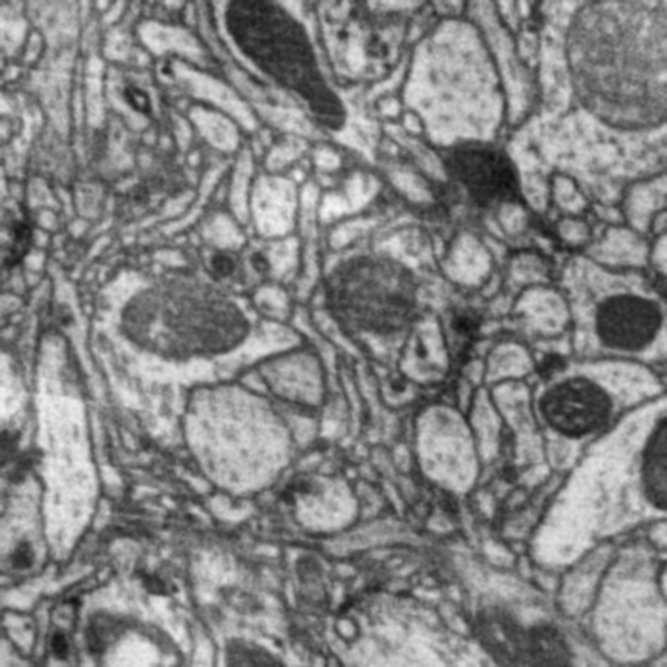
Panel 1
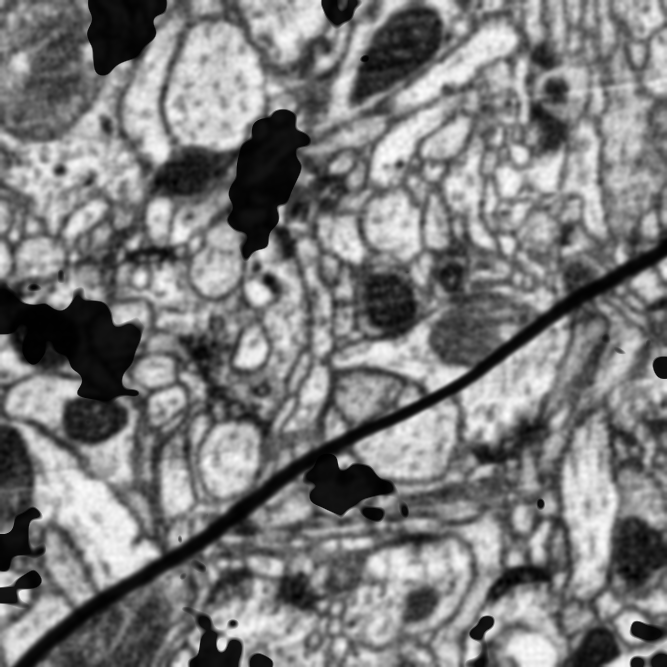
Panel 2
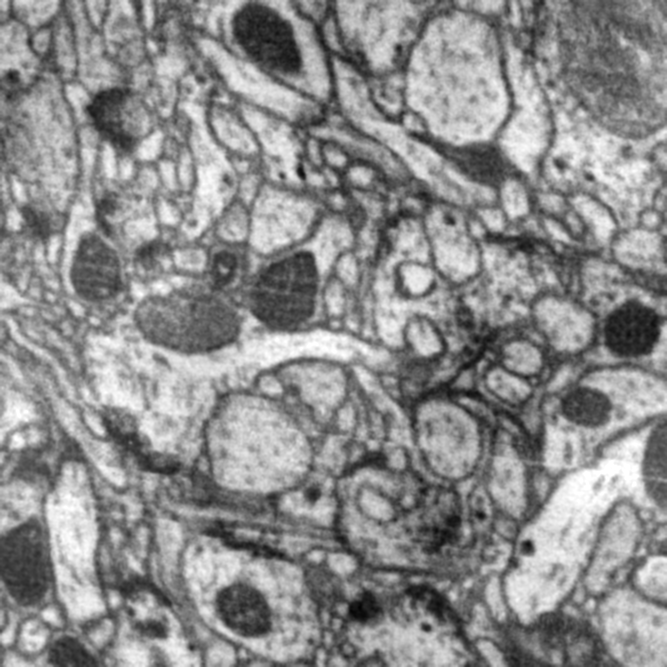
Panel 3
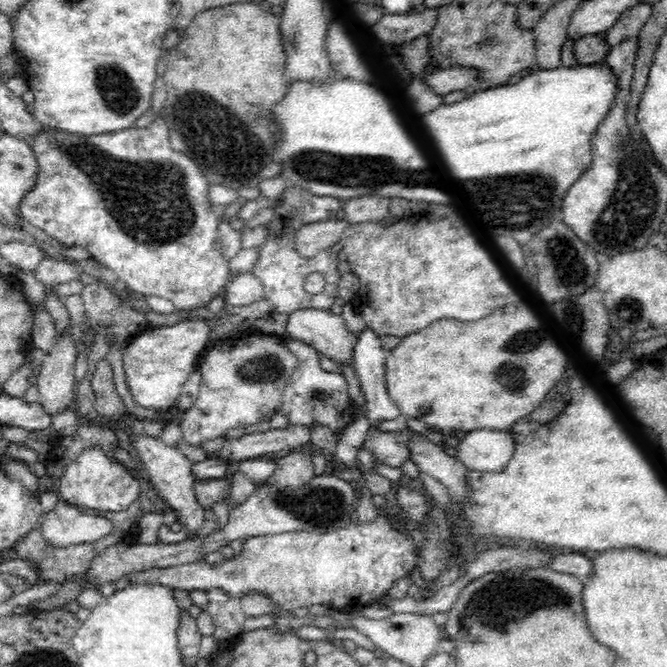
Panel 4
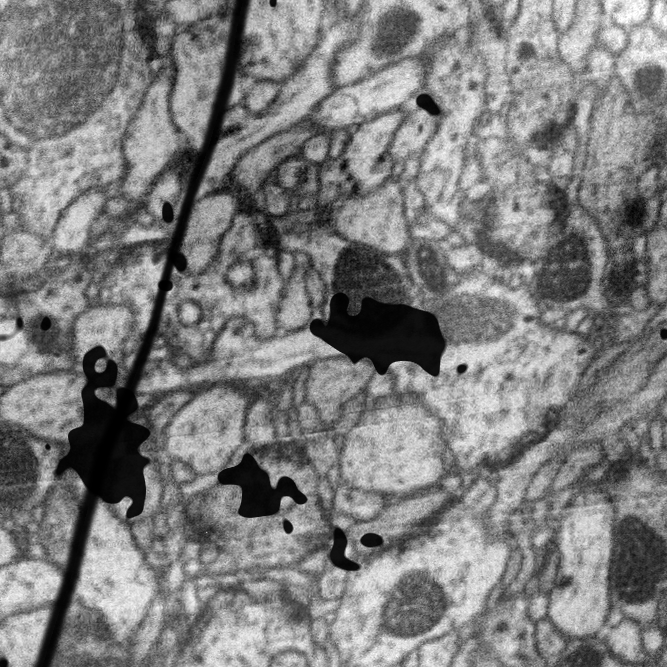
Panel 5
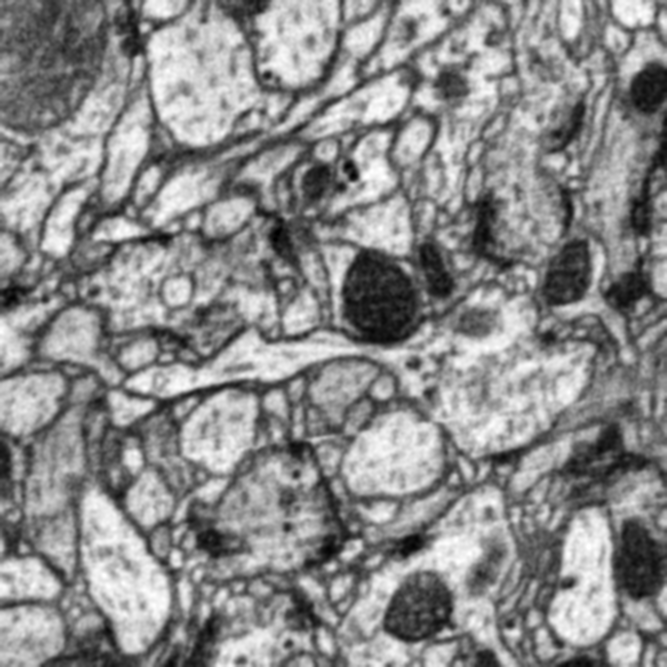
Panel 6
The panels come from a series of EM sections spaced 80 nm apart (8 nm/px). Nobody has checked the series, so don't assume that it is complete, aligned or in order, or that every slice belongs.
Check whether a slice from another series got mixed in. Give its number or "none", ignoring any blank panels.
4

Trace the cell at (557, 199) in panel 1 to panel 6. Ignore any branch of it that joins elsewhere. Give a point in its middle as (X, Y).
(60, 229)

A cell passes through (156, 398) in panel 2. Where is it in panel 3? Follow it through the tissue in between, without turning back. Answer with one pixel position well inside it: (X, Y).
(514, 390)

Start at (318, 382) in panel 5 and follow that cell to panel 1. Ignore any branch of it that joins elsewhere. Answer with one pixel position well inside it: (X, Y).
(299, 377)

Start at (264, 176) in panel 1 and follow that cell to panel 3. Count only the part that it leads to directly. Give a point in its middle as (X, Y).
(279, 220)

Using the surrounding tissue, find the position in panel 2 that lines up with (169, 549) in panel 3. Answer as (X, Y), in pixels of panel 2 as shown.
(490, 540)

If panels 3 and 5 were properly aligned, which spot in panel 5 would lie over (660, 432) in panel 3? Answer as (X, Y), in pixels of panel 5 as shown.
(23, 437)

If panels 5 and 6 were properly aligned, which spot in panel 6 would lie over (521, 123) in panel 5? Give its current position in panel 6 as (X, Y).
(528, 125)

